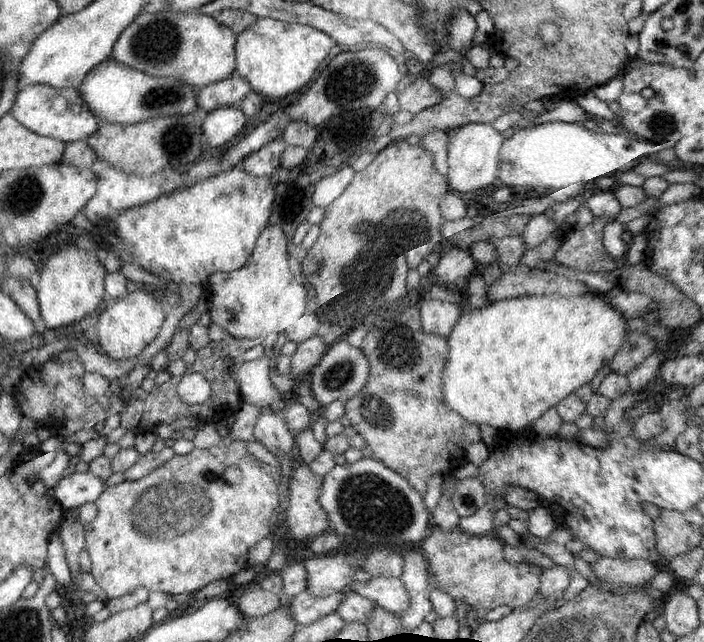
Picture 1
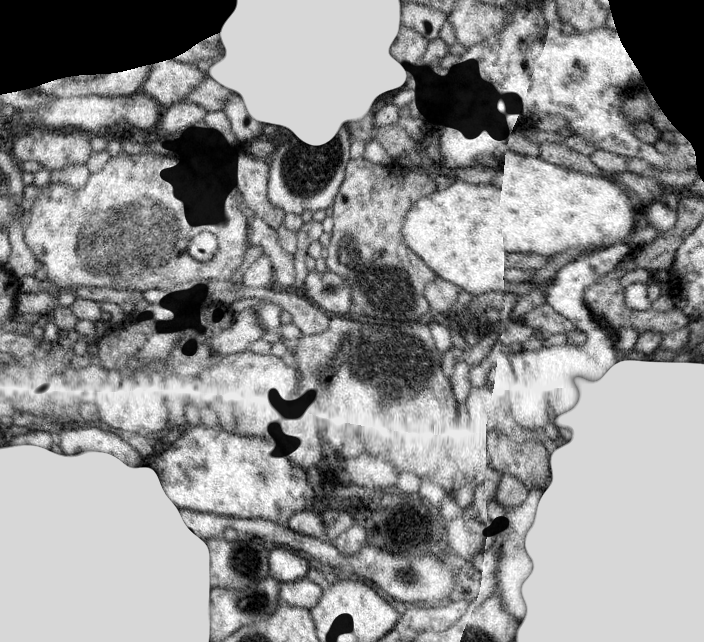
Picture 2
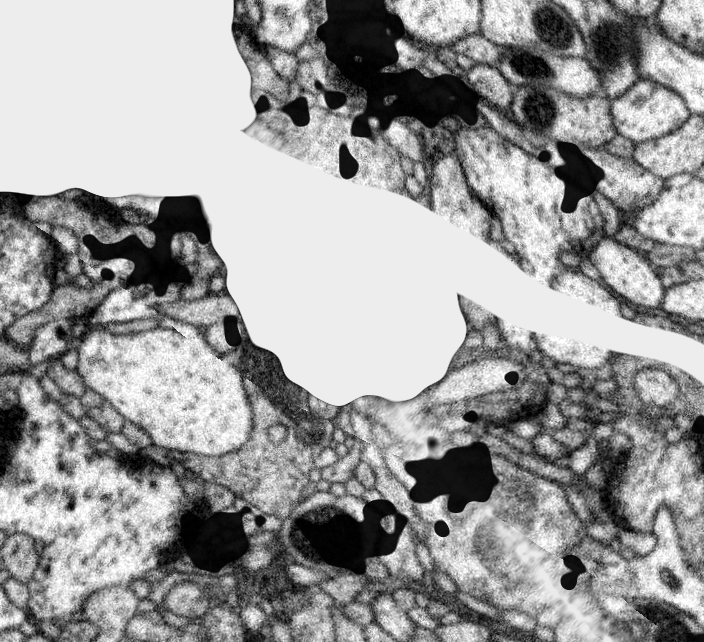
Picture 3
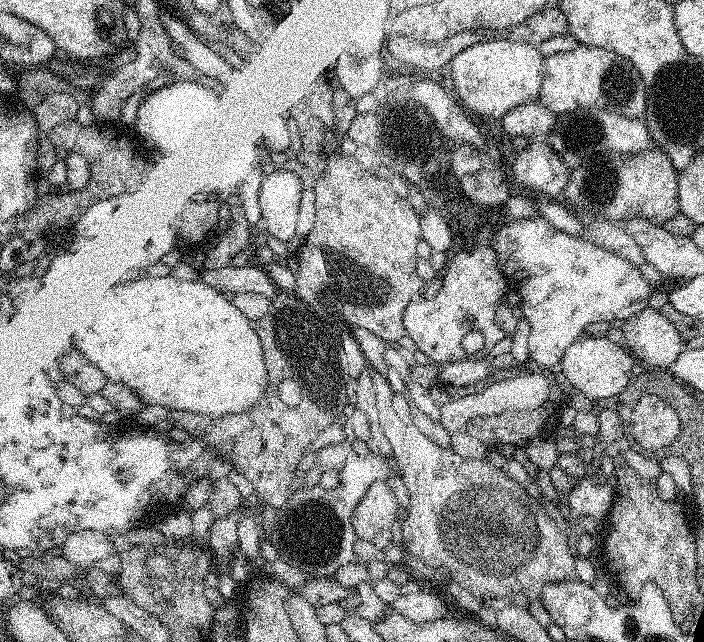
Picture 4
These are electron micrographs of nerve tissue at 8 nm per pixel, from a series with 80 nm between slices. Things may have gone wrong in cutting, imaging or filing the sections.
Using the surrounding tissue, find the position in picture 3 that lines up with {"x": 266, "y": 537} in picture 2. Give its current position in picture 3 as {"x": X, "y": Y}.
{"x": 506, "y": 123}

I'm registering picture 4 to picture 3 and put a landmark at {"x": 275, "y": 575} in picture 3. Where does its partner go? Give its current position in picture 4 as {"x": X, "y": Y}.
{"x": 245, "y": 566}

